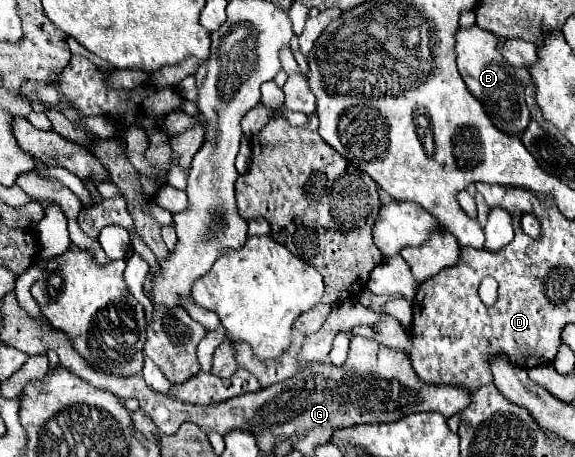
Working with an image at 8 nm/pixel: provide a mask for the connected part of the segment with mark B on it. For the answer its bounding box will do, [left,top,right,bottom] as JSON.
[456,24,530,136]

